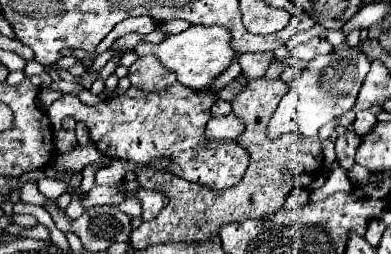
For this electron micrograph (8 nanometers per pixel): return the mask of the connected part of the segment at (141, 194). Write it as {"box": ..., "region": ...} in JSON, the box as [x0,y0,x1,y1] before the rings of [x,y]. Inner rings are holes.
{"box":[116,184,168,221],"region":[[[116,184],[116,190],[121,190],[126,199],[136,198],[142,206],[141,218],[143,221],[154,219],[158,213],[168,204],[168,198],[161,192],[138,188],[136,191],[127,191],[122,184]]]}

